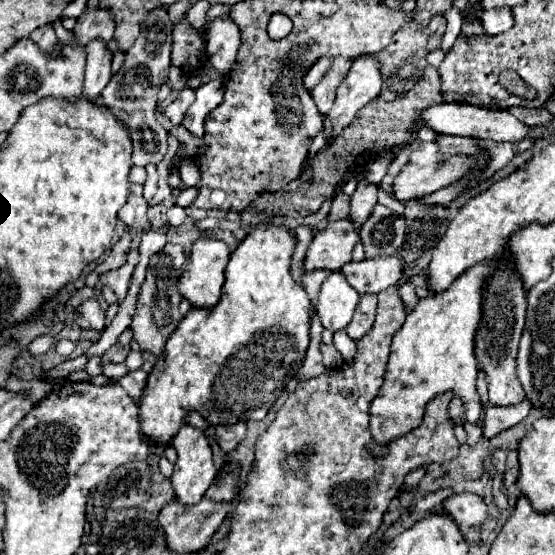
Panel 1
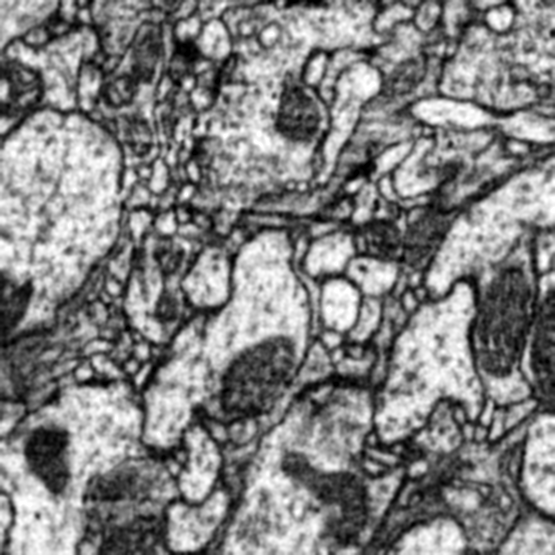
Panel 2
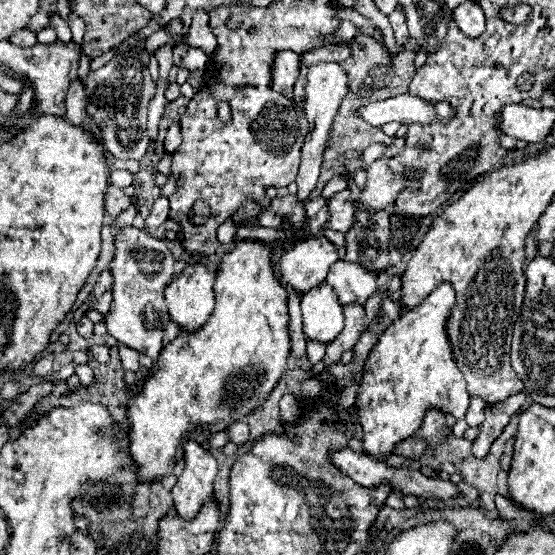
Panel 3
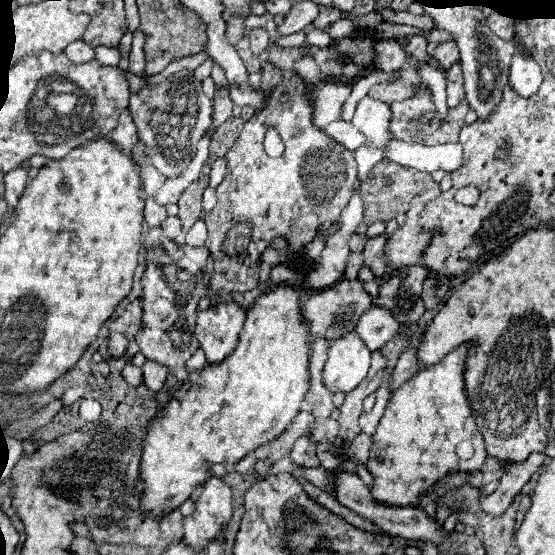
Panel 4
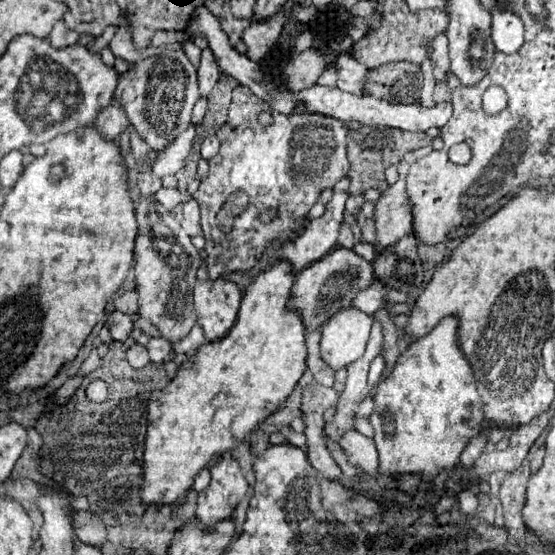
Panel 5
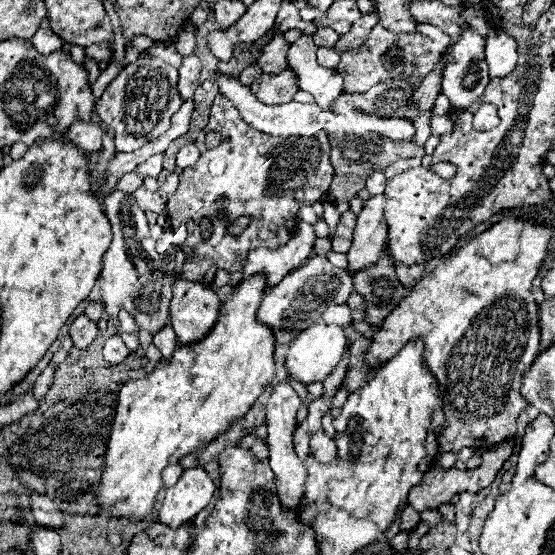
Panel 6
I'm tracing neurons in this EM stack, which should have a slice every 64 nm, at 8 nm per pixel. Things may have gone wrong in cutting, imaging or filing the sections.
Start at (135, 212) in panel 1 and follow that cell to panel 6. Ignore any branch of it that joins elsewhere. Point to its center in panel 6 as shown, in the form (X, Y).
(129, 183)

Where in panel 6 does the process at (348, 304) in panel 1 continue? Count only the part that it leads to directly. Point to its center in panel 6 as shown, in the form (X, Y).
(316, 353)

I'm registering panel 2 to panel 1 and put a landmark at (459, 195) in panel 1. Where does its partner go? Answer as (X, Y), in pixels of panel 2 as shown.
(466, 190)

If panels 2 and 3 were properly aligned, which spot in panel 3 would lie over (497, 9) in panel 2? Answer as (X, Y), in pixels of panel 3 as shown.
(469, 3)

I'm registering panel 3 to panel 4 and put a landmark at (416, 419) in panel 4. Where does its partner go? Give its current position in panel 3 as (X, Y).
(392, 374)

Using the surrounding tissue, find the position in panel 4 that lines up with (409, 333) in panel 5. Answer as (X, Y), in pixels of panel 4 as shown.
(406, 372)

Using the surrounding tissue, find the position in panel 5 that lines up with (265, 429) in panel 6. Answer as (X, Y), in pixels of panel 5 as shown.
(295, 426)

